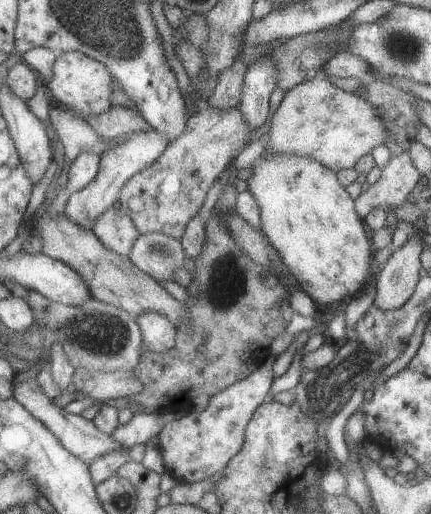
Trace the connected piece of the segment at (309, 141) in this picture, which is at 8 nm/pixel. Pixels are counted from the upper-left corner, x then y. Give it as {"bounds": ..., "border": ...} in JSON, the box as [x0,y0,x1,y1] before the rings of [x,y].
{"bounds":[264,76,389,172],"border":[[[321,76],[285,92],[266,133],[269,137],[264,145],[266,150],[307,155],[334,172],[355,167],[364,155],[372,153],[374,147],[386,145],[389,137],[383,117],[379,117],[379,111],[375,111],[371,103]]]}

